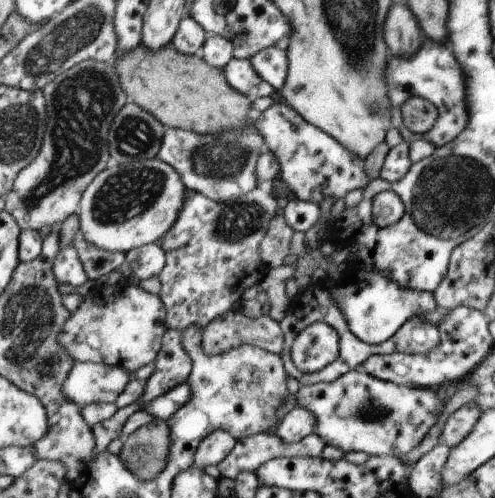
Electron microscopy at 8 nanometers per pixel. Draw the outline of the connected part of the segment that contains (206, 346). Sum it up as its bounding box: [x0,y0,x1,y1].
[200,310,283,356]

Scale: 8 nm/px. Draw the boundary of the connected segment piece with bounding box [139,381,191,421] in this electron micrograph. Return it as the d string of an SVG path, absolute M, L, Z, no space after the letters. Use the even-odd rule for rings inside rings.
M185 381L183 384L173 387L171 391L166 392L163 396L157 396L151 402L141 404L139 411L148 412L149 416L153 416L154 419L166 421L189 398L191 398L191 388L189 388L189 384Z

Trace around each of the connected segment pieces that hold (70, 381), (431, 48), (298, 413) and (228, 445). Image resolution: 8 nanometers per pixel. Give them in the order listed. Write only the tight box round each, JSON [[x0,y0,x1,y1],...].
[[62,362,133,409],[385,40,469,148],[274,405,315,444],[192,430,236,470]]

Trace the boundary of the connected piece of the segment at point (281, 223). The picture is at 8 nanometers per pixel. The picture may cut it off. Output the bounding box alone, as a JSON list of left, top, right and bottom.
[260,214,293,268]

